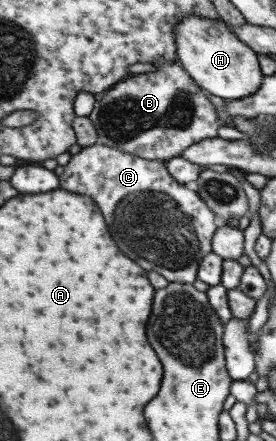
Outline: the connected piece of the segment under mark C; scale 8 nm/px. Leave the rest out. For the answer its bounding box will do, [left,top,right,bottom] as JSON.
[60,143,217,282]

